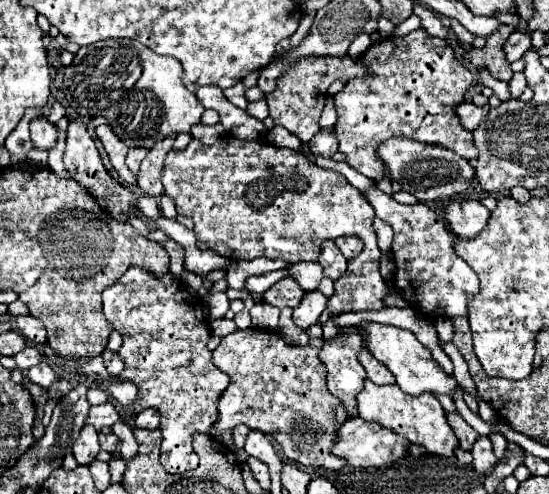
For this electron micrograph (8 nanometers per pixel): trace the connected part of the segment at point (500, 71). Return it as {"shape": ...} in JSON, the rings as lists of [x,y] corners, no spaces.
{"shape":[[[502,24],[500,30],[496,30],[496,34],[490,34],[486,38],[486,44],[484,48],[480,50],[468,50],[464,52],[464,60],[470,62],[476,70],[482,70],[486,68],[494,78],[498,80],[504,80],[504,82],[510,82],[512,78],[512,68],[510,68],[510,62],[506,60],[506,54],[504,54],[504,44],[508,40],[508,36],[514,32],[512,26],[508,24]]]}

